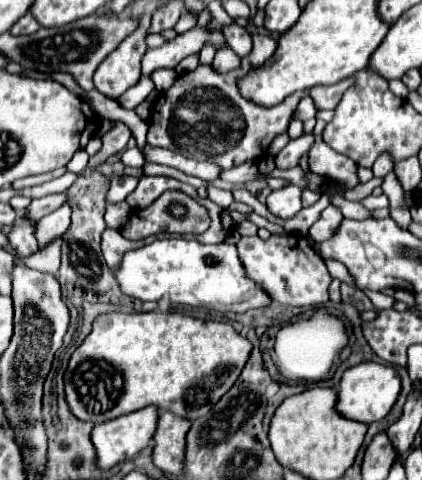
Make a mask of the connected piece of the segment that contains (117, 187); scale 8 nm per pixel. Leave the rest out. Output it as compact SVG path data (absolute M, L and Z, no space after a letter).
M113 176L111 178L111 188L107 192L107 202L123 202L139 184L137 176Z

